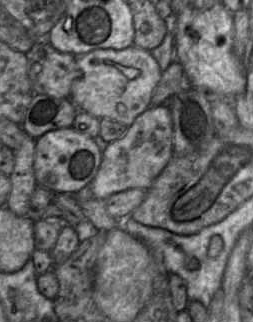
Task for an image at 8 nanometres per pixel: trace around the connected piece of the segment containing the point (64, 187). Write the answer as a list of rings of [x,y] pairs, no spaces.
[[[72,126],[48,131],[35,142],[33,169],[37,185],[55,193],[76,194],[95,177],[101,156],[94,139]]]

